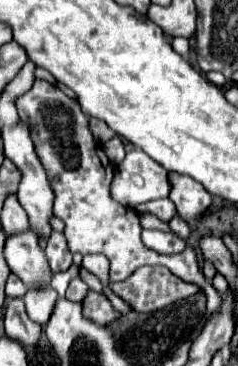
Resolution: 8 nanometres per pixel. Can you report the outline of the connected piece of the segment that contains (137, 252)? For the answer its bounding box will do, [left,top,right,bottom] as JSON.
[16,79,222,313]

